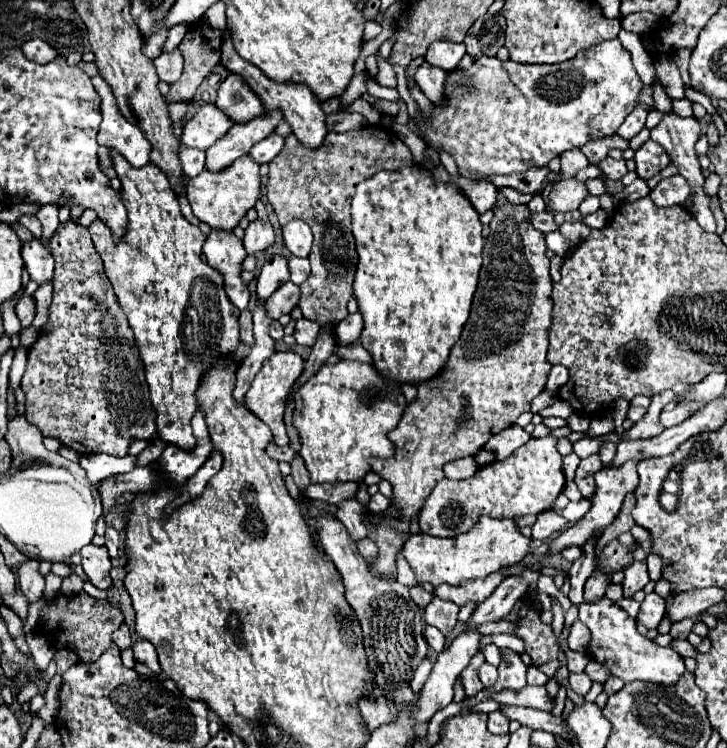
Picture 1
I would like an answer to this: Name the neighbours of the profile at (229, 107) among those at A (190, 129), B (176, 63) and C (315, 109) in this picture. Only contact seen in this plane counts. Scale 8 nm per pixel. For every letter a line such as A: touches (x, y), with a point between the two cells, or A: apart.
A: touches (223, 111)
B: apart
C: touches (250, 86)

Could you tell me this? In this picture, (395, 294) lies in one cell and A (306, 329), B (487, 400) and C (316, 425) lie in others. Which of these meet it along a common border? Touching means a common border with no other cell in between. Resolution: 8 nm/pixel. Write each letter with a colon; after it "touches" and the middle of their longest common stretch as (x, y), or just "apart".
A: apart
B: touches (465, 322)
C: touches (384, 376)

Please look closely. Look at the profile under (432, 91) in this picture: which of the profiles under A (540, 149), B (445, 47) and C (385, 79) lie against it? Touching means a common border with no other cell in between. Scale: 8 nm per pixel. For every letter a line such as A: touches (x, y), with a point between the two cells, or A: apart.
A: touches (443, 90)
B: touches (436, 66)
C: apart

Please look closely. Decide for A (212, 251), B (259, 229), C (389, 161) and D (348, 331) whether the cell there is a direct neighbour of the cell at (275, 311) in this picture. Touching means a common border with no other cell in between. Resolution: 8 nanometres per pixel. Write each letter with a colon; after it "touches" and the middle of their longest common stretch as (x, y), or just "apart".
A: apart
B: apart
C: touches (299, 295)
D: apart

